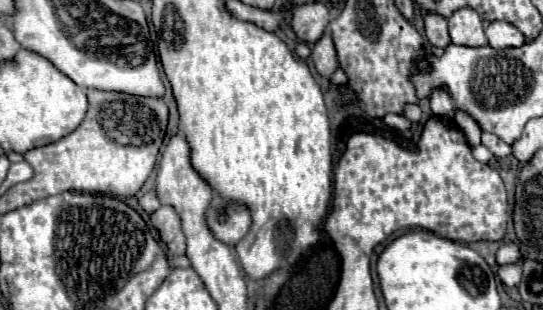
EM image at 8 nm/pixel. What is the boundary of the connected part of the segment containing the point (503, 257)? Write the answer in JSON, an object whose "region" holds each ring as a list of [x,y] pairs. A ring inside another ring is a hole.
{"region":[[[508,242],[508,244],[502,244],[496,252],[496,260],[498,264],[516,264],[520,258],[520,252],[518,252],[518,246]]]}

